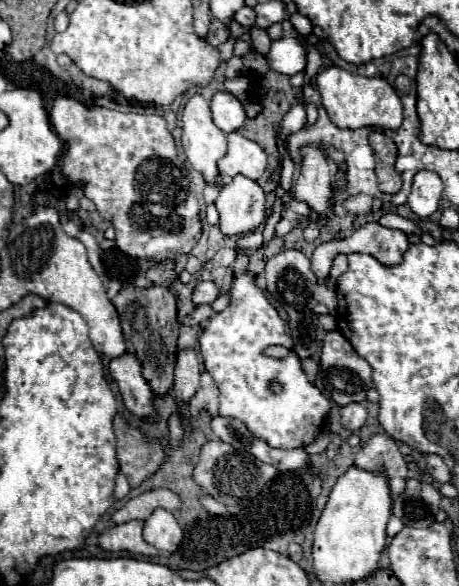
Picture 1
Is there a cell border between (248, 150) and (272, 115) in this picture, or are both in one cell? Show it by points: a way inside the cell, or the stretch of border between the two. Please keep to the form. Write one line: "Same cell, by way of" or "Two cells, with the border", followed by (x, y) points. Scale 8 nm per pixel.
Two cells, with the border (239, 131), (243, 136), (246, 136), (249, 140), (254, 140), (267, 153), (268, 162), (265, 173), (257, 181)

